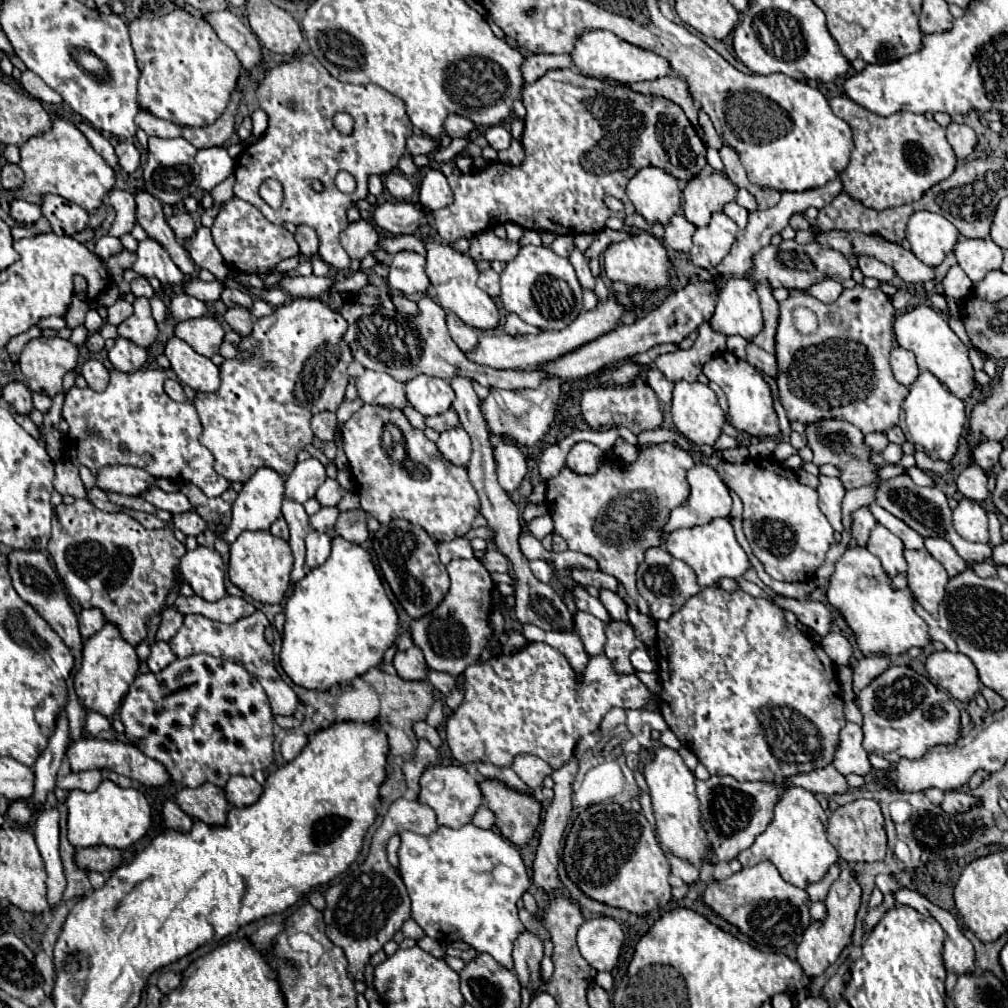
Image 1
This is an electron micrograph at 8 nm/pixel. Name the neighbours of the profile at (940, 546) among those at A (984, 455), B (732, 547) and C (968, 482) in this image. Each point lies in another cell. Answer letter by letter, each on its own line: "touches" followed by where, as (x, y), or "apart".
A: apart
B: apart
C: apart

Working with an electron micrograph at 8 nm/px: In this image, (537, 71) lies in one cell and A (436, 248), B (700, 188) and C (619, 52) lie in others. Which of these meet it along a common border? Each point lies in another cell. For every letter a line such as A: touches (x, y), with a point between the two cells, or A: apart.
A: apart
B: apart
C: touches (571, 60)

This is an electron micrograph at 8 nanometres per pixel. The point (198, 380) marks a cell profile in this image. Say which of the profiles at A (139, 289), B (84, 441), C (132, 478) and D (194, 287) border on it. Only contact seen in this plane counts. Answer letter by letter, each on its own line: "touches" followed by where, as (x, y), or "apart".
A: apart
B: touches (175, 373)
C: apart
D: apart

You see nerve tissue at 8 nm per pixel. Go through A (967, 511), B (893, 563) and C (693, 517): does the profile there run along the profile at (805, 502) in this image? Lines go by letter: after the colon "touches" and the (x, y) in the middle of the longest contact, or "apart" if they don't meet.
A: apart
B: apart
C: touches (720, 477)

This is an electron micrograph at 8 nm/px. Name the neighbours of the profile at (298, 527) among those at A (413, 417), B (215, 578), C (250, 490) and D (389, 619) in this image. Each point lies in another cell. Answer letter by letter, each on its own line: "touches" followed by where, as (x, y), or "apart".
A: apart
B: apart
C: touches (281, 506)
D: touches (300, 579)

